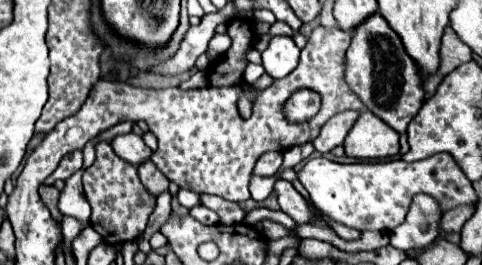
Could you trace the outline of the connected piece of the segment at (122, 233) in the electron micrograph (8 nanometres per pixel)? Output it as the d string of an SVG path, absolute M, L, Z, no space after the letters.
M96 142L96 162L84 172L84 194L92 206L90 224L102 236L102 240L110 246L136 240L144 234L148 218L156 206L156 198L144 188L138 178L136 166L118 158L110 146L110 142Z

